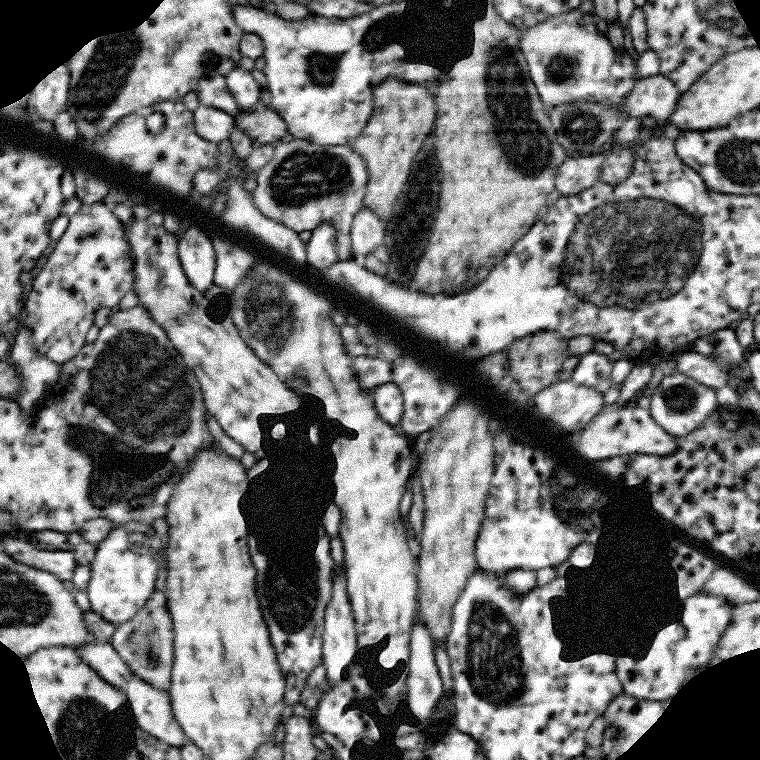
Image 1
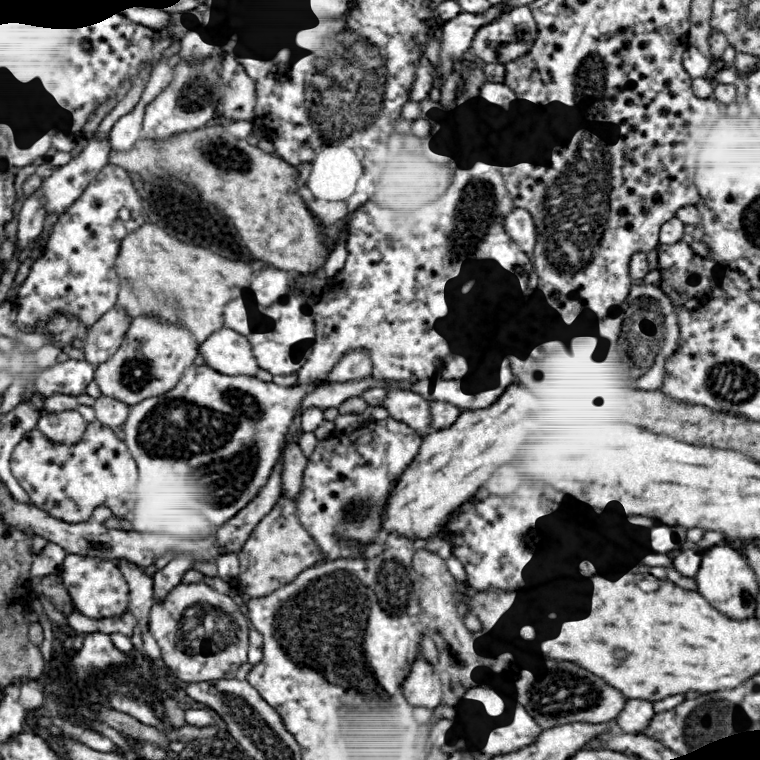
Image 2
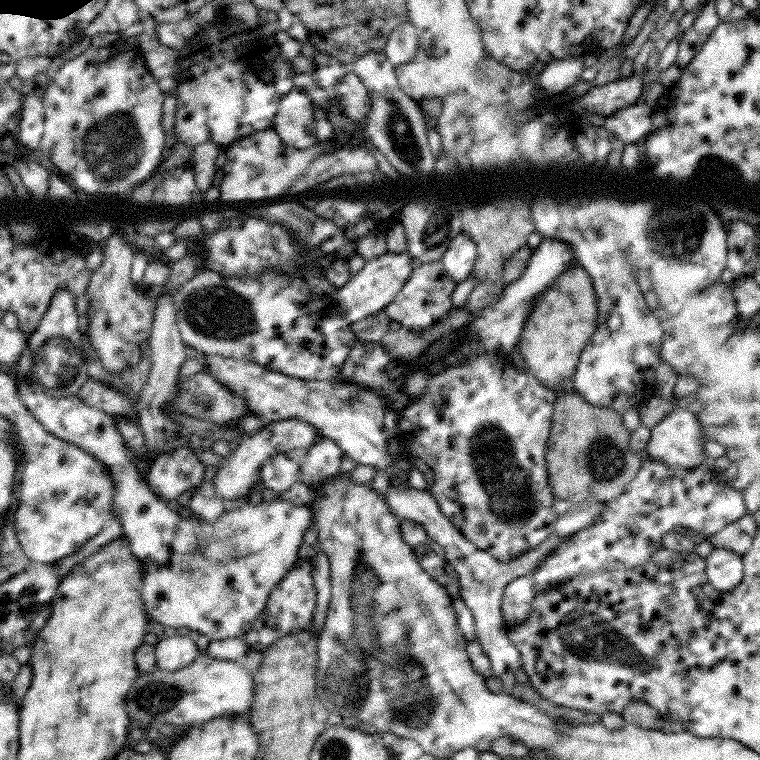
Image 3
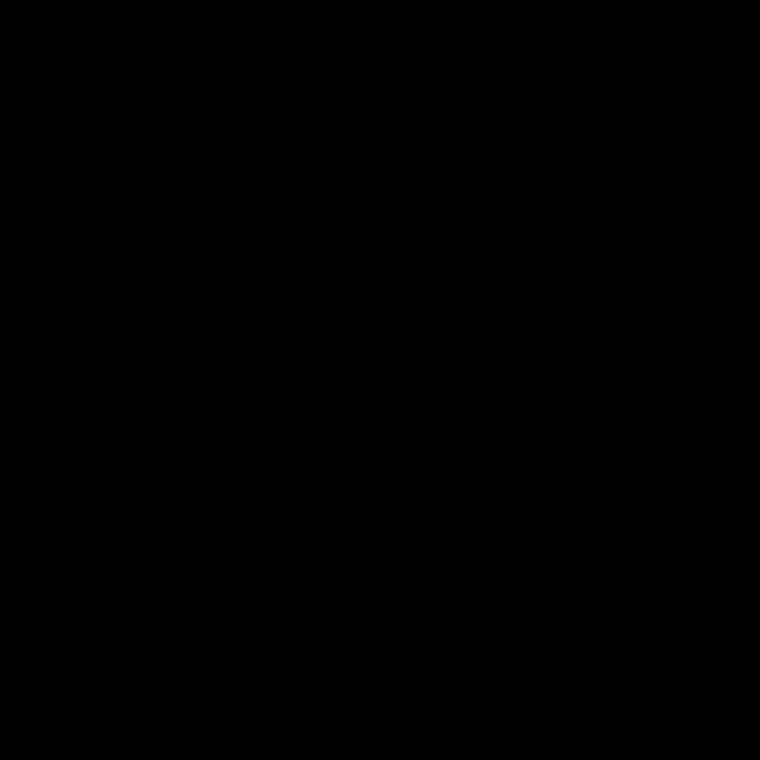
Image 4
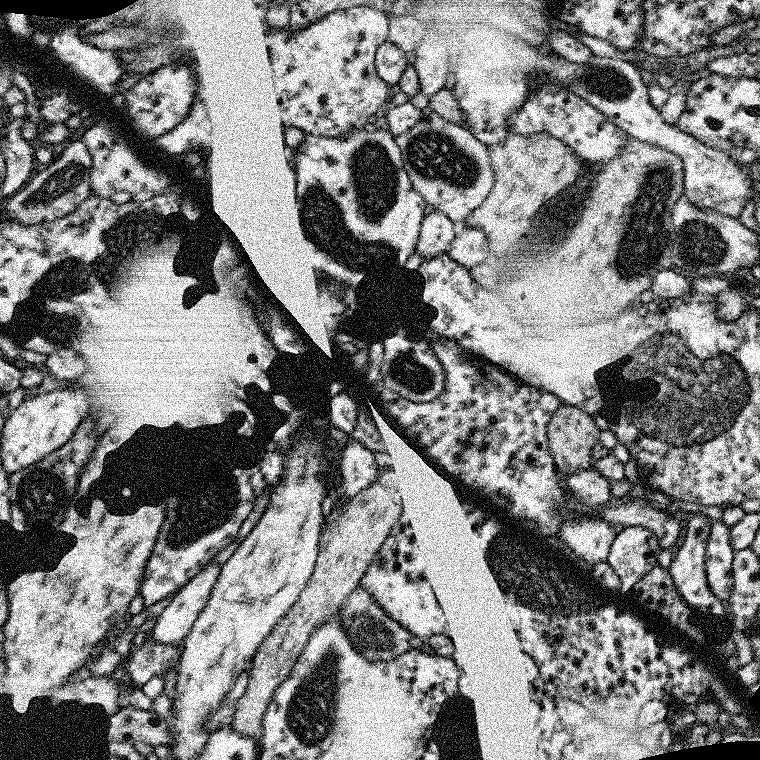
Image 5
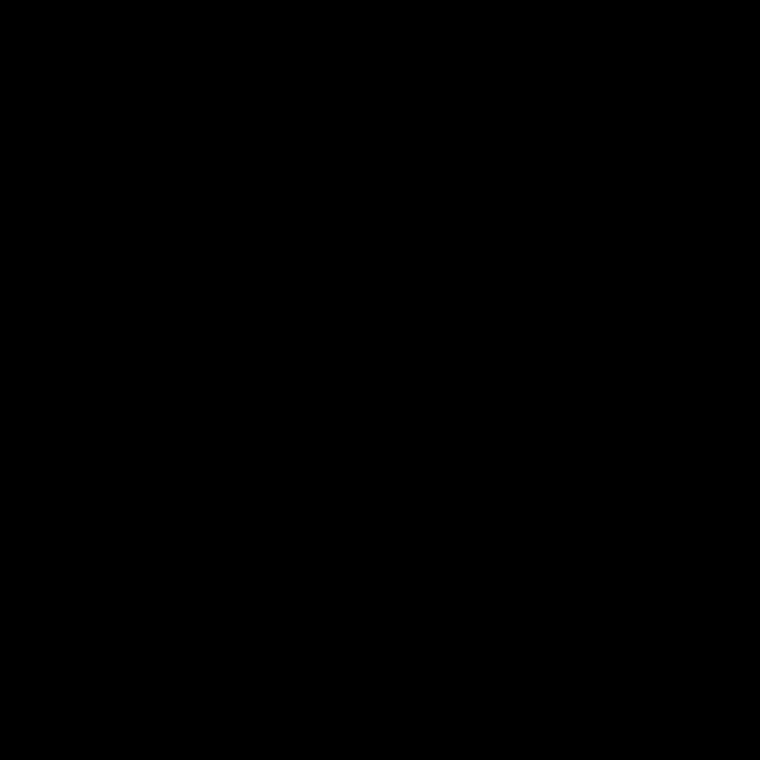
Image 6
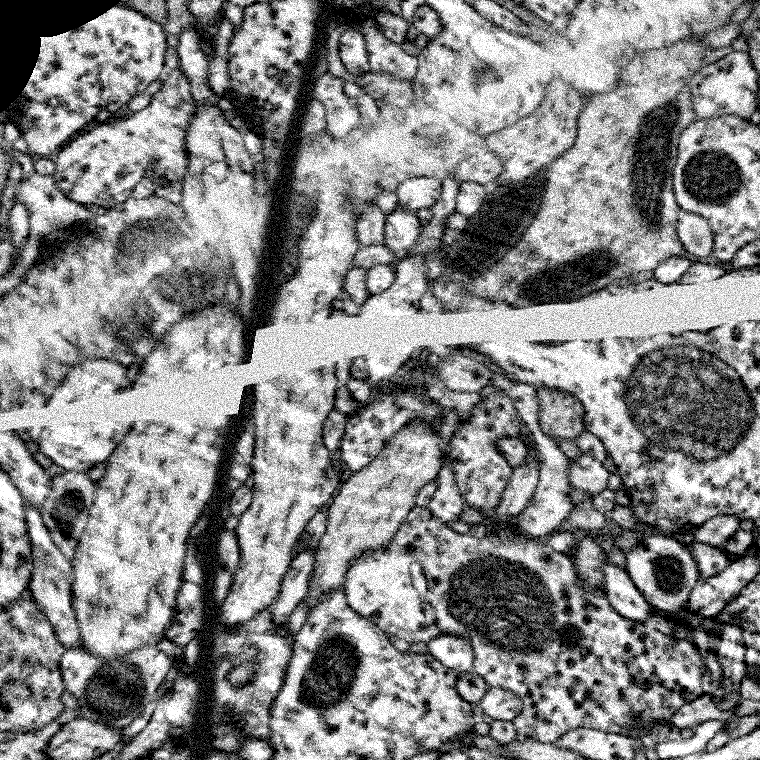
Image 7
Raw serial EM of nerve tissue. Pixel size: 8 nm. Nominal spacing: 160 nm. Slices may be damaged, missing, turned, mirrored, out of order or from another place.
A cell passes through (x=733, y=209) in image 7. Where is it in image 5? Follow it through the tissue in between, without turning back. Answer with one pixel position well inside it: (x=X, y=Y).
(x=494, y=77)

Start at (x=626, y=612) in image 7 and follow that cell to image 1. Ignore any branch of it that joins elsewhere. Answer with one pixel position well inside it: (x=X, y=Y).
(x=612, y=433)

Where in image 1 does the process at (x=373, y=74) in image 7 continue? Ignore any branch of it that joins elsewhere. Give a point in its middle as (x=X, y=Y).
(x=266, y=126)

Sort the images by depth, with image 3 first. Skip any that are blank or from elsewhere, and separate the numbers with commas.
3, 2, 5, 1, 7

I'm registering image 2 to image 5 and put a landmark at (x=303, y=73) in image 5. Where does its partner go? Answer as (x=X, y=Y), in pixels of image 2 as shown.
(x=85, y=513)

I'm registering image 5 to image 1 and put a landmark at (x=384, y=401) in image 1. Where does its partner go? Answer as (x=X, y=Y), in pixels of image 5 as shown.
(x=343, y=403)

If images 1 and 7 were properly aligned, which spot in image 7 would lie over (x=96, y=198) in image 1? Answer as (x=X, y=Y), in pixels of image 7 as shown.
(x=190, y=93)

